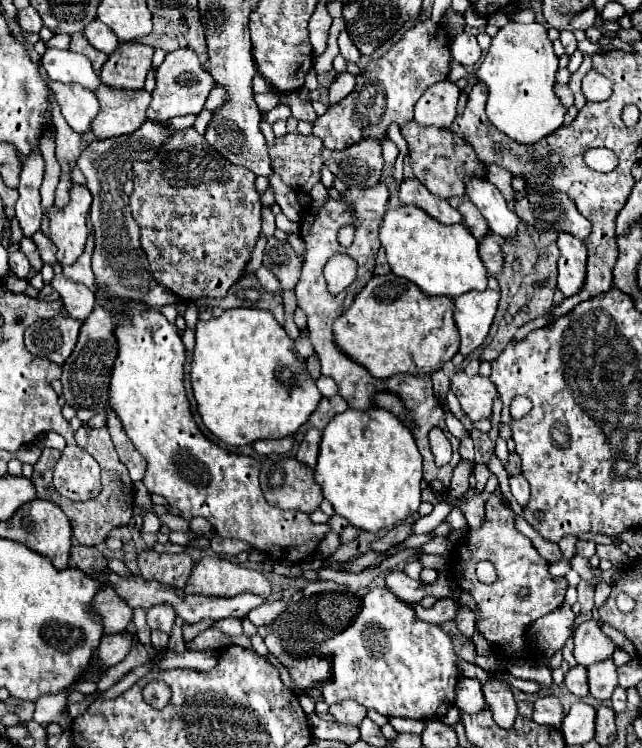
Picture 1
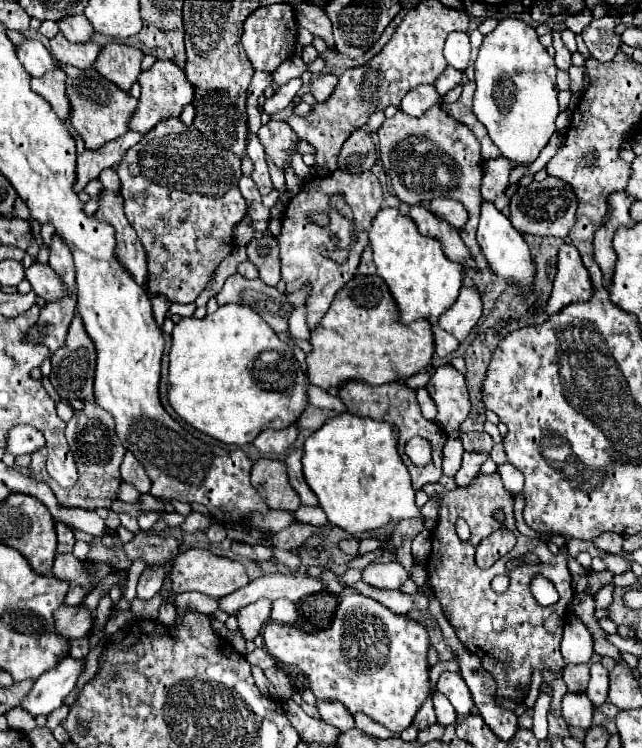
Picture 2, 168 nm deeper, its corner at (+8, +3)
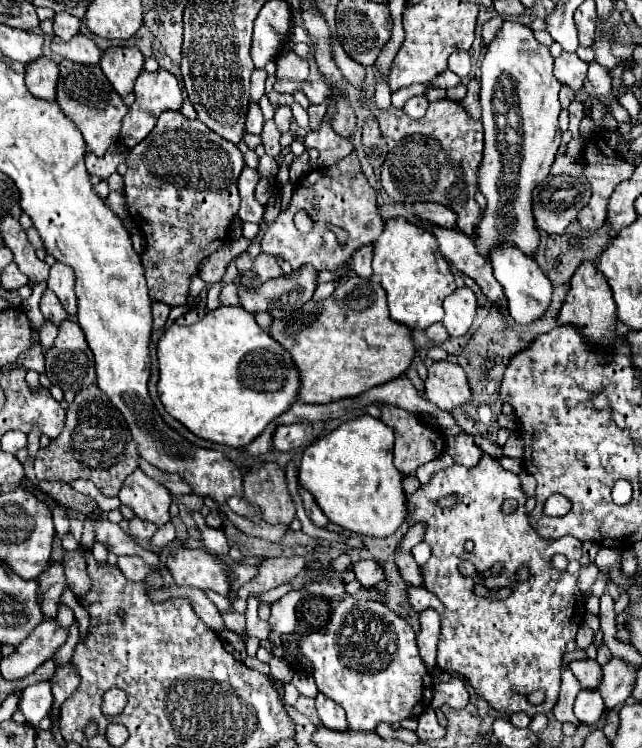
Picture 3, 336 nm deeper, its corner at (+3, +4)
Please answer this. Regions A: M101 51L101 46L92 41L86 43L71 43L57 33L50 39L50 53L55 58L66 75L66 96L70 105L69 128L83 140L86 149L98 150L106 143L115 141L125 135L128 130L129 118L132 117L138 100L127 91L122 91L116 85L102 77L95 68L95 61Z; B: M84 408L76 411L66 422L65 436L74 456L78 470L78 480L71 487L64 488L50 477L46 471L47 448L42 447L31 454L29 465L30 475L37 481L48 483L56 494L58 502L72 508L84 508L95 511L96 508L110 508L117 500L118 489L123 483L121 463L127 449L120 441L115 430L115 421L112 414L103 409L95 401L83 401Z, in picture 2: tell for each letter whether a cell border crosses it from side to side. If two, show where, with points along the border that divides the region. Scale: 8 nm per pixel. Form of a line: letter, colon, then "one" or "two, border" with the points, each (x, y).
A: two, border (60, 65), (67, 63), (82, 69), (94, 66)
B: one

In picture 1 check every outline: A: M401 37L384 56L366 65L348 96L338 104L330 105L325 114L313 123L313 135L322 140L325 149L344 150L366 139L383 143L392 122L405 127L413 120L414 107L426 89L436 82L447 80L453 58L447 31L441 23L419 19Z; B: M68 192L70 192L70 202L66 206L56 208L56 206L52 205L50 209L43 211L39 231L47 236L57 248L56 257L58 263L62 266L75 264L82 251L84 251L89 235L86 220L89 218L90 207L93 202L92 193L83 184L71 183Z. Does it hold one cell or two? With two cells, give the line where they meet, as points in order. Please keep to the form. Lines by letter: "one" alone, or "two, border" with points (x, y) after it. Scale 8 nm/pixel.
A: one
B: one

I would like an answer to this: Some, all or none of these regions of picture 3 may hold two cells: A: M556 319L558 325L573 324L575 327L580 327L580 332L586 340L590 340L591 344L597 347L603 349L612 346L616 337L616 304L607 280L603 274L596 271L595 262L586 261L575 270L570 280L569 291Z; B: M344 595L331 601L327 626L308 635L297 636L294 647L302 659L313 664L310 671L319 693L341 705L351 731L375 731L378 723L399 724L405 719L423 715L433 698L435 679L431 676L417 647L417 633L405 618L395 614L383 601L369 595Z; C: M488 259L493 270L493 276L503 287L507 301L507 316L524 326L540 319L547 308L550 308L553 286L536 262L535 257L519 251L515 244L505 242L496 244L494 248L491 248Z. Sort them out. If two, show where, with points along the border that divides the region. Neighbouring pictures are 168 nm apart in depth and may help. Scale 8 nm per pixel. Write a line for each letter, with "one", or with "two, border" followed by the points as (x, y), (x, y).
A: one
B: one
C: one

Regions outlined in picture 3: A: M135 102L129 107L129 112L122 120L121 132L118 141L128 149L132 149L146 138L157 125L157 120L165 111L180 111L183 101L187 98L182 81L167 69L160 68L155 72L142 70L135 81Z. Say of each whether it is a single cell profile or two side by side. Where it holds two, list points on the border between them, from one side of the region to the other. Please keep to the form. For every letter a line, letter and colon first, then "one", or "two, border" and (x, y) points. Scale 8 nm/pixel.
A: one

